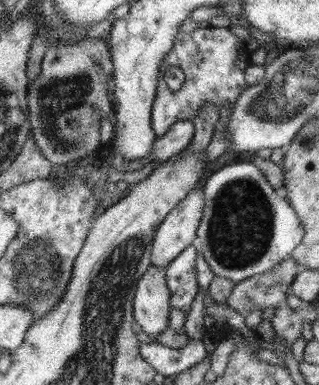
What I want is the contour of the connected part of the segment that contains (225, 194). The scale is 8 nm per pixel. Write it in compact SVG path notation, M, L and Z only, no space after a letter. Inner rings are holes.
M247 162L235 163L213 173L201 188L205 208L196 236L201 242L203 259L209 264L214 275L231 279L235 283L260 275L290 258L293 249L301 243L303 227L297 219L297 213L291 209L287 199L283 199L285 195L275 192L266 180L255 165Z

